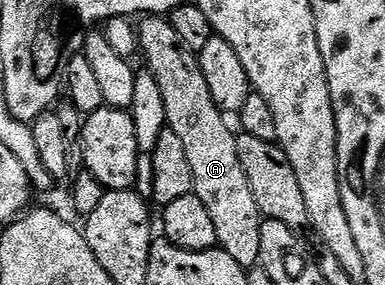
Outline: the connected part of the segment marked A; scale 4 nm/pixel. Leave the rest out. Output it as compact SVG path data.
M147 17L140 23L138 46L141 55L147 58L146 70L151 71L153 77L157 77L157 85L161 85L167 126L181 137L181 145L185 145L189 169L193 169L193 194L205 201L205 209L217 228L218 250L229 253L237 265L250 269L261 257L261 225L265 220L257 209L253 189L249 189L249 177L245 177L245 169L241 169L241 157L237 157L236 132L231 132L230 125L223 120L226 119L224 112L213 101L213 93L209 93L198 54L177 37L170 18Z

